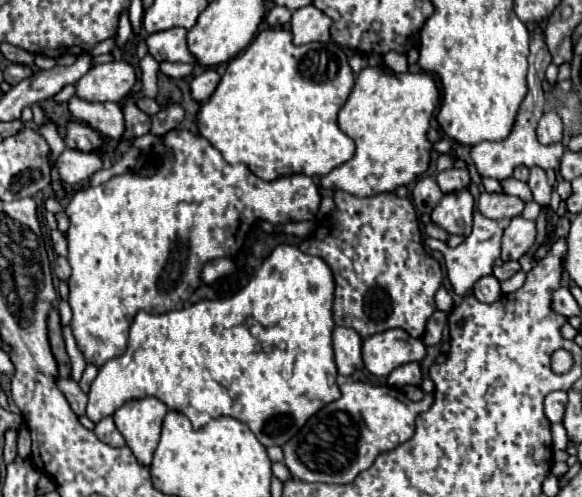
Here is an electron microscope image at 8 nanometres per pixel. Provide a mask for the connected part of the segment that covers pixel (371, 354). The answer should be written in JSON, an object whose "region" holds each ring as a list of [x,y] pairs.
{"region":[[[385,330],[363,340],[365,368],[377,378],[387,378],[397,366],[423,358],[425,344],[405,334],[405,330]]]}

